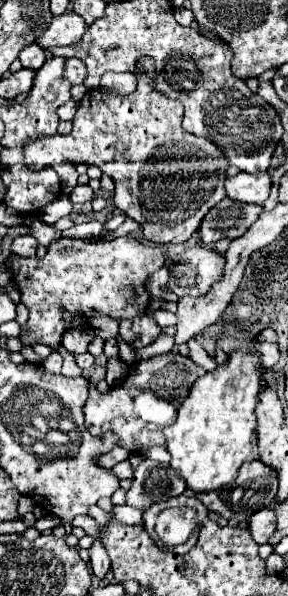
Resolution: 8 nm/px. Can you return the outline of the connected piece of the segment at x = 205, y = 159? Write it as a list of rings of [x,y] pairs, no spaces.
[[[141,56],[135,68],[139,70],[135,72],[135,78],[137,78],[135,92],[119,94],[103,88],[87,90],[73,116],[71,134],[51,136],[51,140],[43,140],[41,152],[39,152],[43,160],[37,160],[37,142],[27,144],[25,148],[27,164],[31,164],[31,168],[43,168],[43,164],[51,164],[61,176],[61,182],[65,188],[73,188],[77,164],[83,162],[83,164],[93,164],[101,168],[101,172],[111,176],[115,182],[115,198],[113,198],[115,206],[123,210],[129,218],[135,218],[141,224],[143,234],[149,242],[181,244],[197,232],[199,220],[205,216],[205,212],[225,198],[223,182],[225,182],[227,166],[211,166],[213,158],[223,158],[219,148],[215,148],[215,144],[207,144],[205,140],[199,140],[197,136],[191,136],[189,132],[185,132],[181,128],[183,104],[155,90],[155,76],[157,76],[155,60],[151,56]]]

